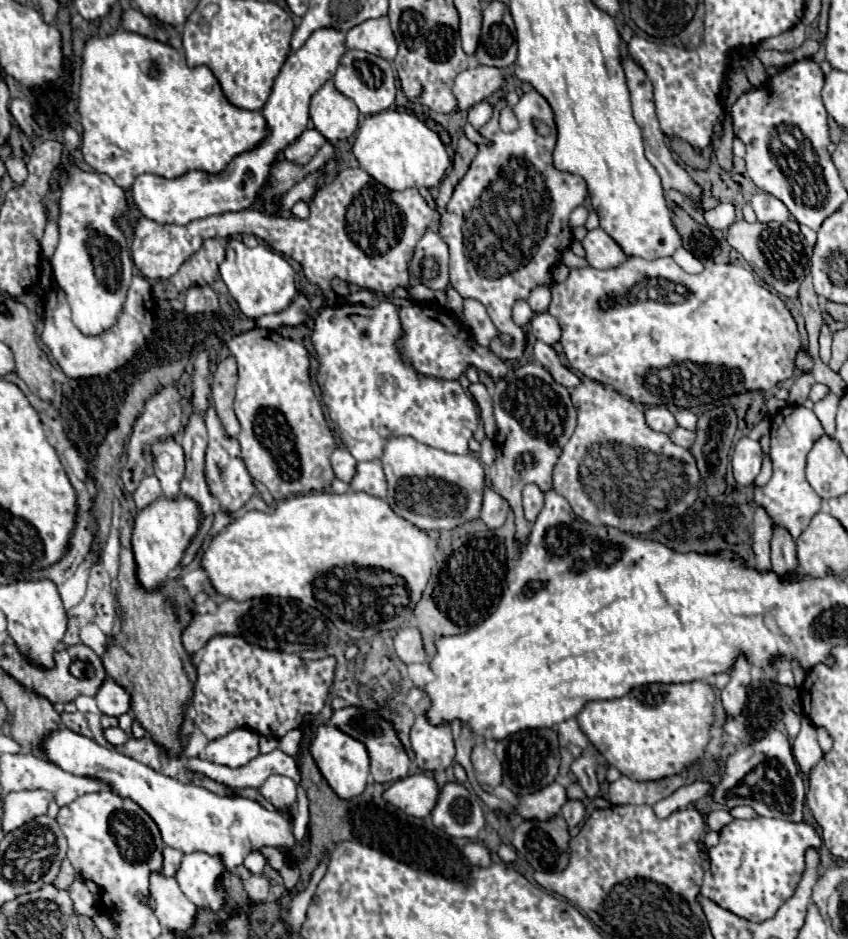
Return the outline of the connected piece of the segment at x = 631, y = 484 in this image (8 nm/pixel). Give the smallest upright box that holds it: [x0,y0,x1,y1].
[554,378,700,534]

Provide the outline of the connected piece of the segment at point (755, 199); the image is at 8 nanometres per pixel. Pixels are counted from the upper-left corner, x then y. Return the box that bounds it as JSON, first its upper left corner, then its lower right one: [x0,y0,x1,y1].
[750,192,790,222]

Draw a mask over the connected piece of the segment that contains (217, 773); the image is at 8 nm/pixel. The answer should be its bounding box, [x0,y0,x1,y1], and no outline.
[184,750,308,806]

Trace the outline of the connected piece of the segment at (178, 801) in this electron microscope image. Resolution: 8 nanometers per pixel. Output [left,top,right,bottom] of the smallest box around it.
[42,728,296,870]

